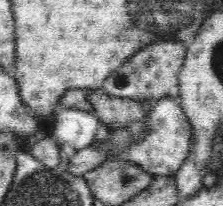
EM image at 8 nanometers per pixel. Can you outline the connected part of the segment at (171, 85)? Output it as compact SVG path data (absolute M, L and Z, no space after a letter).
M157 39L149 42L147 48L141 48L133 53L131 58L119 66L121 70L115 70L111 74L102 90L109 96L115 98L130 98L137 102L155 103L163 96L179 97L179 72L183 66L183 60L186 56L185 43L178 39Z

